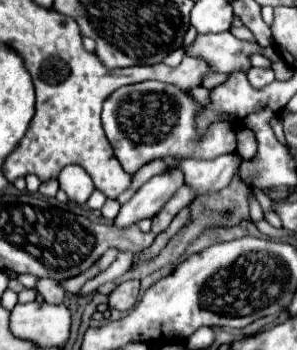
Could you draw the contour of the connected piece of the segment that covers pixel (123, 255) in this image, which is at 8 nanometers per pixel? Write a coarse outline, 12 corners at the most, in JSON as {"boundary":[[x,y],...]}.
{"boundary":[[119,250],[105,272],[79,290],[87,296],[101,284],[113,282],[131,268],[131,250]]}

